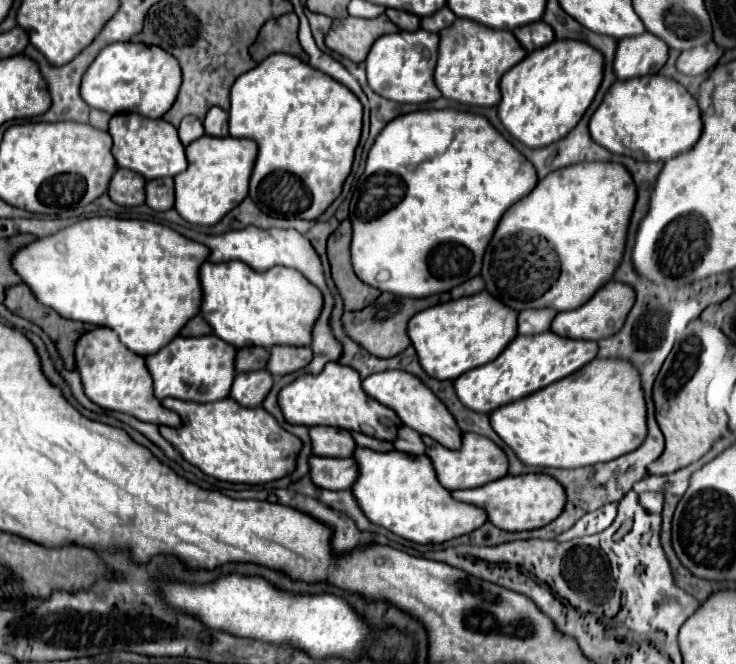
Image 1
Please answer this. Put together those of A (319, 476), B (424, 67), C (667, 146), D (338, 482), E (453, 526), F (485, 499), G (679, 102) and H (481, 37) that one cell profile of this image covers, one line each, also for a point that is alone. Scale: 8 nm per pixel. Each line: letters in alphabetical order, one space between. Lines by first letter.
A D
B
C G
E
F
H

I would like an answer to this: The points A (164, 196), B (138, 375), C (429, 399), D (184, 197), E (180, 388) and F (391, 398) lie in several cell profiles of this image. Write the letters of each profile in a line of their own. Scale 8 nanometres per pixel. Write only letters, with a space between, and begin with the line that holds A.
A
B
C F
D
E

